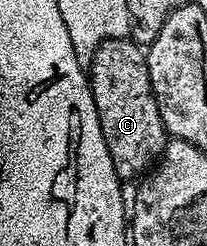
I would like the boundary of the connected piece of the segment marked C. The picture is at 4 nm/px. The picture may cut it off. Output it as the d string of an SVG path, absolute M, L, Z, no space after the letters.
M112 37L94 51L87 65L89 86L95 99L103 139L107 143L107 151L111 151L115 171L118 177L122 179L137 176L137 178L140 178L164 153L167 144L165 124L163 124L159 115L159 107L151 87L151 75L145 62L145 55L146 50L136 41L124 37Z

